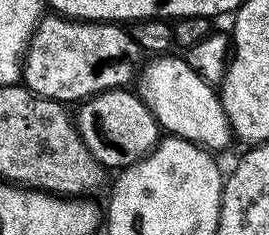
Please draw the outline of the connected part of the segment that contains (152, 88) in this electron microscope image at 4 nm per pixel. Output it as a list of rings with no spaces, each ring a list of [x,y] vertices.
[[[166,53],[150,58],[135,81],[136,94],[140,95],[147,109],[151,109],[162,132],[191,141],[210,153],[218,153],[231,140],[229,118],[221,104],[221,96],[214,84],[203,81],[203,77],[191,69],[188,58],[176,59],[175,56]]]

